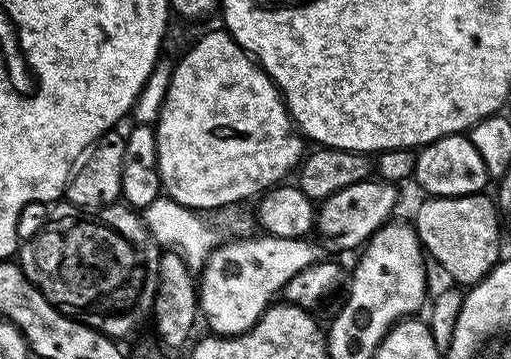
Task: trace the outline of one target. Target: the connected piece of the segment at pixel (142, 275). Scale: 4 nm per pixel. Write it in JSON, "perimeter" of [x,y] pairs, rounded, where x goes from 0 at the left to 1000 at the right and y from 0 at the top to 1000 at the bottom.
{"perimeter":[[[233,560],[221,565],[217,577],[198,577],[194,588],[164,588],[159,577],[137,577],[115,593],[108,610],[98,610],[59,669],[41,680],[39,696],[33,702],[31,721],[39,735],[43,758],[55,772],[55,783],[63,783],[63,794],[70,794],[78,805],[78,816],[86,816],[86,827],[112,855],[123,877],[135,877],[141,889],[153,889],[160,900],[170,900],[180,916],[188,916],[200,933],[211,933],[225,950],[241,950],[252,933],[262,933],[278,908],[288,908],[290,891],[295,886],[301,864],[301,830],[309,813],[309,763],[313,760],[313,727],[317,710],[305,669],[294,657],[294,641],[286,635],[286,613],[264,579],[249,577],[245,565]]]}

